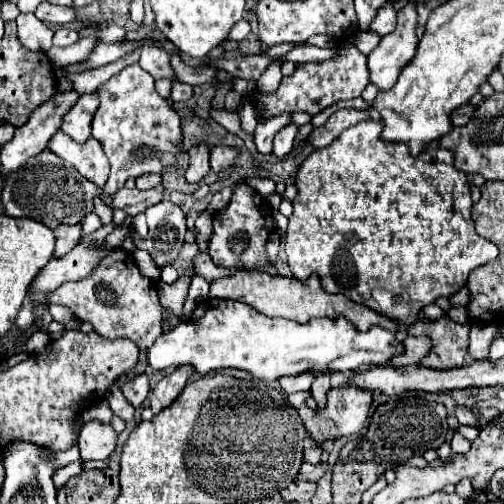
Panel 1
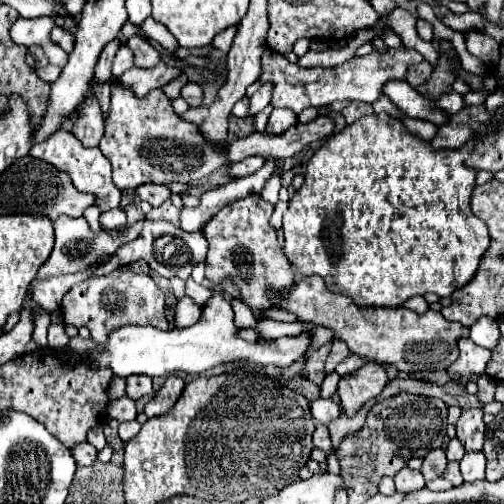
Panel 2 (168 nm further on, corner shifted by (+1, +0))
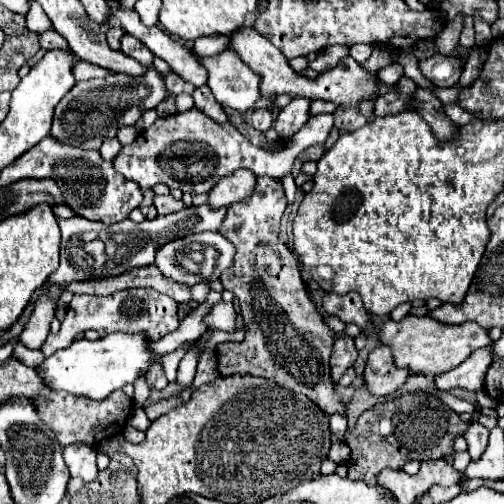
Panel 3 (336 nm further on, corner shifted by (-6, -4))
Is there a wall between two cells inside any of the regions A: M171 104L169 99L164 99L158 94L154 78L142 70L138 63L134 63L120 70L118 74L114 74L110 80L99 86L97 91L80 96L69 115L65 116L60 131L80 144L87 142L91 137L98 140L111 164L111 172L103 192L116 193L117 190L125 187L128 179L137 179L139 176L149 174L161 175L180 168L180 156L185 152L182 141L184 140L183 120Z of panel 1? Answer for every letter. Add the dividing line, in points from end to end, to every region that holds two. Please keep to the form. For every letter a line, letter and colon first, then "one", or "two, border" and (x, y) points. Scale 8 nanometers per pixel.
A: two, border (97, 91), (97, 110), (90, 124), (92, 136)

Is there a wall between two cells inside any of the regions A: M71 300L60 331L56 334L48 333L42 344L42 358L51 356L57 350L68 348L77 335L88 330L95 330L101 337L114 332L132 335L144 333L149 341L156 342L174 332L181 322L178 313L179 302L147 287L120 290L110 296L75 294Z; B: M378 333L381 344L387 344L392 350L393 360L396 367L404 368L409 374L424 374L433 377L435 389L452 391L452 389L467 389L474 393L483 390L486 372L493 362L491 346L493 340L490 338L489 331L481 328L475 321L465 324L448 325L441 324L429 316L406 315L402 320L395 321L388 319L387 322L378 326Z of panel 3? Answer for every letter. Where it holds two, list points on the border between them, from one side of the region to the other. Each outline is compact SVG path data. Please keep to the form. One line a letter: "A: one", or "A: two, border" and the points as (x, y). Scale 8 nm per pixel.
A: one
B: two, border (490, 347), (480, 347), (474, 350), (461, 363), (432, 376)

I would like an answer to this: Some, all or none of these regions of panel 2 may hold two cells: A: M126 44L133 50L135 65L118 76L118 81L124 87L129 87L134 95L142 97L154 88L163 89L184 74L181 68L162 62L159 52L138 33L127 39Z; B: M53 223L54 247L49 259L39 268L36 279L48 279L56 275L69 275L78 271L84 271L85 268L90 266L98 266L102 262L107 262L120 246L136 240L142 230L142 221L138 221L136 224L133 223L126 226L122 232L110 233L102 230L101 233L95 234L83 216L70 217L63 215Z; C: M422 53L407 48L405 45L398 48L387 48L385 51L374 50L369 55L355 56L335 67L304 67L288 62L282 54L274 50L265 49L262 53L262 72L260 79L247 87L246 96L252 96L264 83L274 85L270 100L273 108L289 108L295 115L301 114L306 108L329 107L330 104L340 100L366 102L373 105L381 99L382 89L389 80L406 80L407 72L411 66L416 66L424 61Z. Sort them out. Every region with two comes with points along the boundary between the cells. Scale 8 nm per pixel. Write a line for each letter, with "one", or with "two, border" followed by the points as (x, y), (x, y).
A: two, border (161, 62), (159, 61), (149, 68), (133, 65)
B: one
C: one

